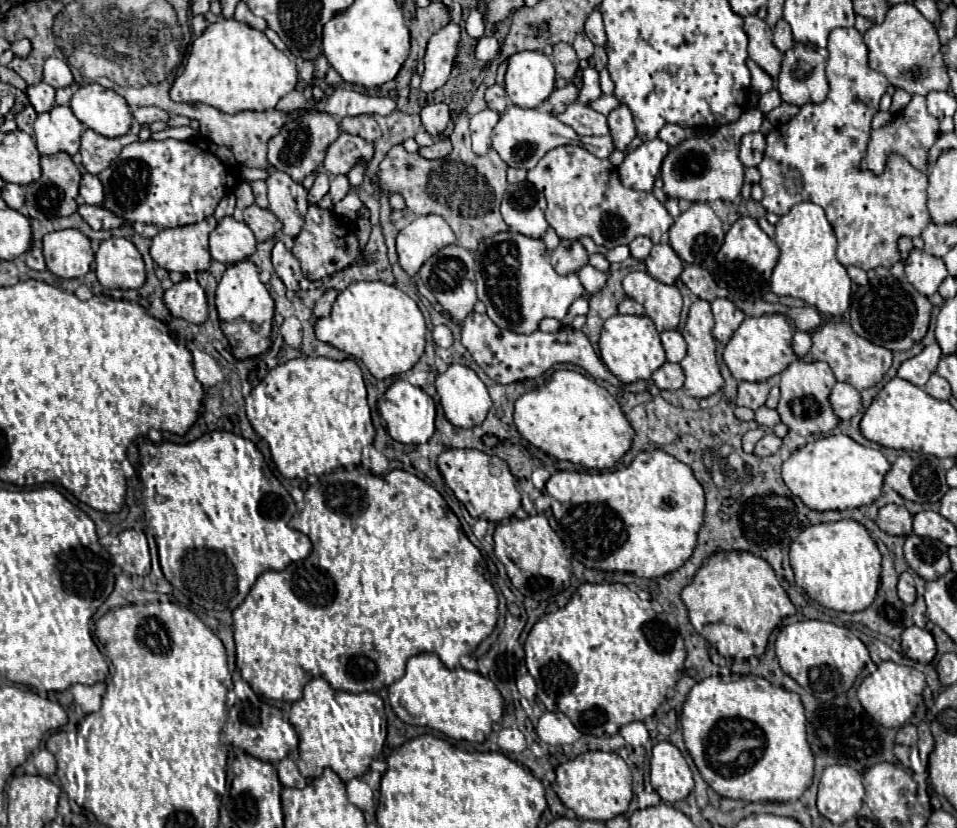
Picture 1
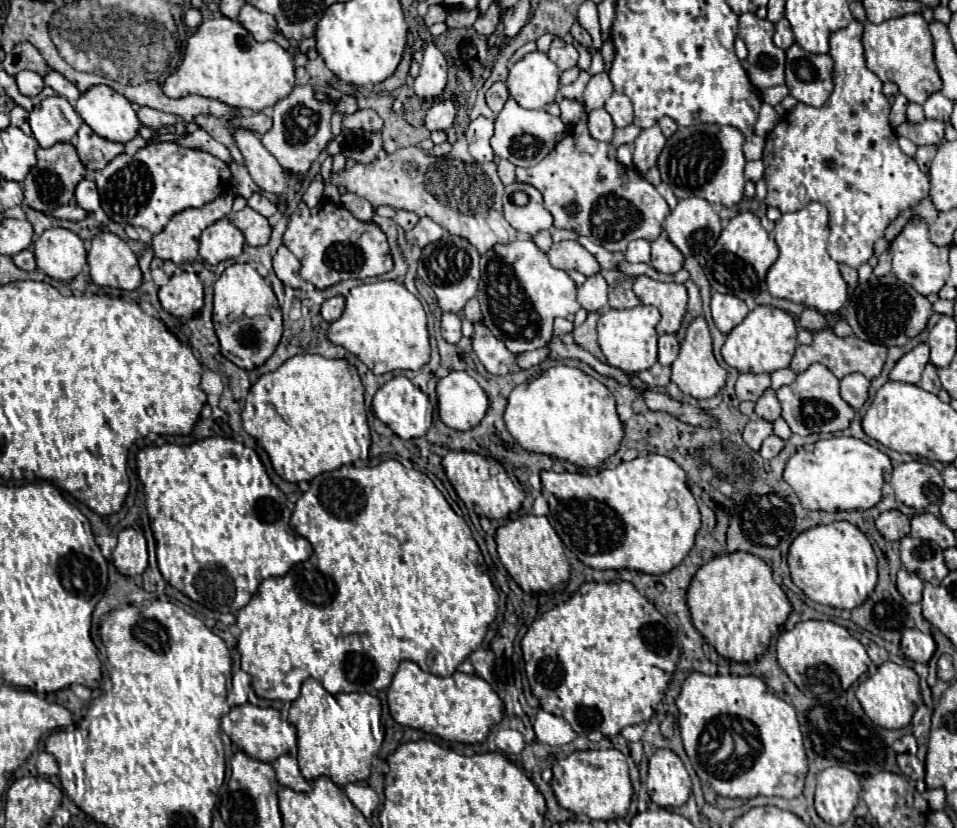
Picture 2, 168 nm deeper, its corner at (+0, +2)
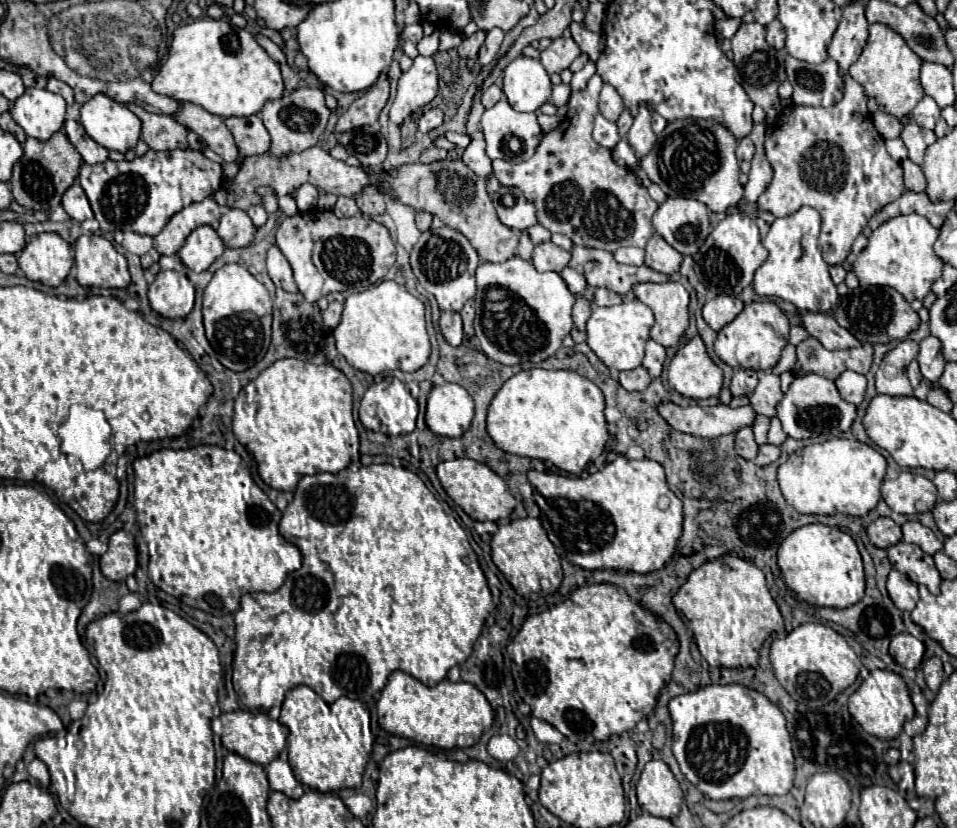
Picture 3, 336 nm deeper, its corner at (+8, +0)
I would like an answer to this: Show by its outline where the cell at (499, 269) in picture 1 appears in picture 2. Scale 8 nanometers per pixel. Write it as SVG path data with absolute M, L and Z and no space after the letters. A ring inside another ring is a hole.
M515 239L507 245L493 245L493 249L481 257L477 299L481 303L485 325L513 353L545 347L553 335L553 319L573 319L581 307L577 303L575 281L565 271L551 267L547 255L531 239Z

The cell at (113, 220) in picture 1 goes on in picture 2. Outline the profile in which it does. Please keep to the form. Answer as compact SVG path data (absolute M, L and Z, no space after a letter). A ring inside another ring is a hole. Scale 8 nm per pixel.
M71 201L69 205L65 207L59 207L55 213L55 217L61 217L61 219L71 219L71 221L81 221L87 217L87 211L83 207L77 205L77 201Z

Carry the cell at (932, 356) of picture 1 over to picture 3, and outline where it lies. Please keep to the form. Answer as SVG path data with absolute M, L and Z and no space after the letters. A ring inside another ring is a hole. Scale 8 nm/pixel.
M905 339L895 349L887 351L875 375L877 393L891 397L911 397L913 387L907 379L907 363L911 363L917 353L919 345L911 339Z

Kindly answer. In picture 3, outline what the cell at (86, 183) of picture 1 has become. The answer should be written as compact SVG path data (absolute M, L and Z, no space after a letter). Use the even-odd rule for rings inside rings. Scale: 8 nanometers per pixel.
M75 181L63 195L63 201L61 201L63 209L67 211L67 215L73 219L73 221L85 221L85 219L93 219L93 211L89 207L89 201L87 197L83 195L83 189L79 187L79 183Z

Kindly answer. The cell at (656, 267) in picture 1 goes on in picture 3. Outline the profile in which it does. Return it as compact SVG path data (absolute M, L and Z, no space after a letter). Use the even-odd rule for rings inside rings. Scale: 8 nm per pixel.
M653 235L645 247L647 255L645 255L645 265L665 273L665 275L673 275L679 271L679 265L683 261L683 255L679 251L675 251L661 235Z

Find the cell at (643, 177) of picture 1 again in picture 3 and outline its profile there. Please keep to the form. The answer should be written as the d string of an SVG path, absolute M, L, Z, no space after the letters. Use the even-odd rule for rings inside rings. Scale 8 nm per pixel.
M639 105L639 113L635 115L635 121L627 133L627 141L635 149L637 159L645 157L653 149L655 133L651 129L651 111L647 105Z

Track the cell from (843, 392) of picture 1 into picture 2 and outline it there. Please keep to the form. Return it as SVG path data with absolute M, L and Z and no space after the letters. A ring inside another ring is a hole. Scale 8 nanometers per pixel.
M851 373L851 375L841 379L841 397L853 409L863 407L863 403L869 397L867 391L869 391L869 379L865 379L859 373Z

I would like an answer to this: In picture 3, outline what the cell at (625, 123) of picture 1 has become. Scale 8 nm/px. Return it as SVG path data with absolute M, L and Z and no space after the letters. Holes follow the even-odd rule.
M603 85L601 99L599 99L599 111L605 119L611 119L611 121L617 121L617 117L623 111L623 99L611 85Z

